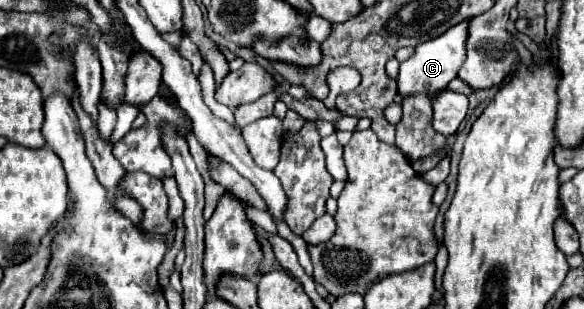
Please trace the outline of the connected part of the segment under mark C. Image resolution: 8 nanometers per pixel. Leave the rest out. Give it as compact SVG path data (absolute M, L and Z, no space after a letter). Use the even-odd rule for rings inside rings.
M468 21L464 25L456 25L456 29L450 29L444 33L444 37L436 37L436 41L428 41L416 47L416 53L400 63L400 71L396 77L398 83L398 93L394 97L394 103L400 103L408 95L432 95L440 89L444 89L458 73L458 65L464 59L464 41L466 41L466 31L468 31Z

